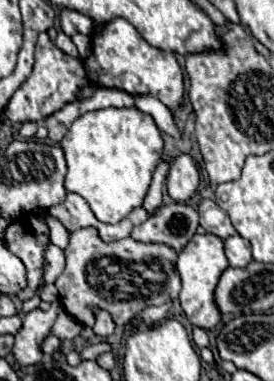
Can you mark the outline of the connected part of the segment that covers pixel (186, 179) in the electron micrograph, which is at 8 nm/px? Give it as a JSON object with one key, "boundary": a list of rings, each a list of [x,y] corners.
{"boundary":[[[179,155],[173,159],[167,175],[167,191],[173,201],[187,201],[197,191],[199,169],[189,155]]]}

